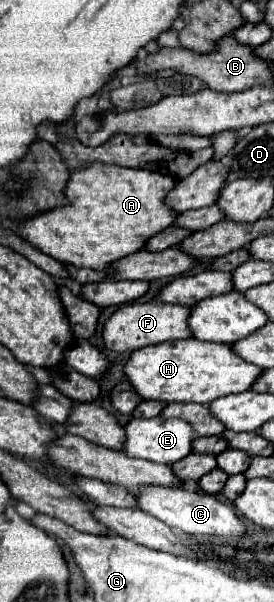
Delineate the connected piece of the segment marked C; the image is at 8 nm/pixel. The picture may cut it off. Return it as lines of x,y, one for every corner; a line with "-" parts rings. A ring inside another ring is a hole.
142,486
136,490
136,500
142,512
152,514
170,528
178,528
190,536
218,536
218,538
238,540
248,532
248,526
236,514
234,506
216,500
212,494
202,494
198,490
188,490
188,488
172,490
162,486

